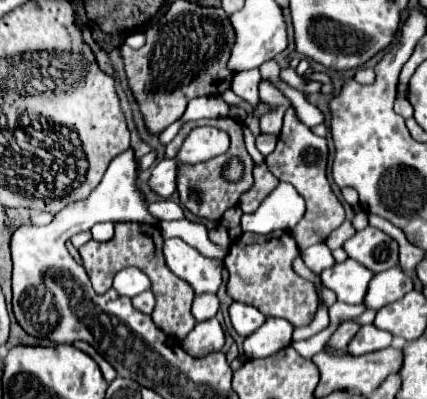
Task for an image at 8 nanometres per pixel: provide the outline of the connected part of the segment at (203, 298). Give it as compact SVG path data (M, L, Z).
M202 293L196 295L192 303L192 314L197 322L213 318L220 307L218 297L214 293Z

